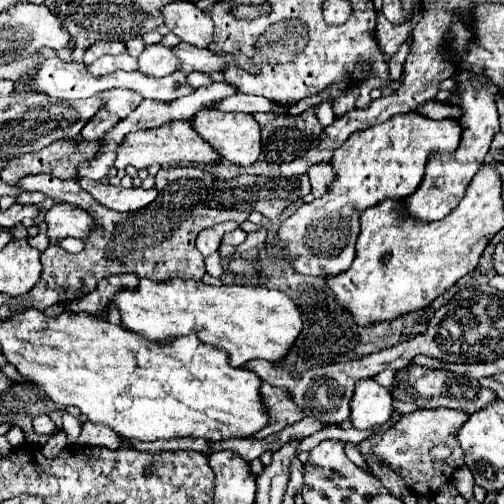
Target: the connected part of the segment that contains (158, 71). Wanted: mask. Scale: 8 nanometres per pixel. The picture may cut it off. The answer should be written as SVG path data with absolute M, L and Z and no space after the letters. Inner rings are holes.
M147 45L137 59L137 71L153 77L163 77L175 71L175 55L161 45Z

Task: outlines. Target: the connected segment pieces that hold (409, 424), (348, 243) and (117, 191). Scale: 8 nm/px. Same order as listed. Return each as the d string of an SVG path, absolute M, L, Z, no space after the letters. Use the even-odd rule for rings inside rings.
M421 409L407 415L401 415L401 419L389 427L387 431L377 431L371 437L357 443L359 453L369 459L375 457L395 473L399 473L405 479L405 485L415 495L429 495L433 497L437 489L451 481L451 475L457 467L463 465L463 453L455 441L455 431L465 423L467 413L459 409ZM437 445L447 445L451 449L449 459L435 463L431 457L431 449Z
M409 111L405 115L393 115L393 119L387 119L381 125L369 127L365 131L355 131L341 149L335 149L333 153L333 167L337 173L337 179L329 185L327 193L321 199L315 199L313 203L305 203L299 207L289 219L283 221L283 225L277 231L277 241L285 245L289 251L289 263L293 269L301 275L337 275L349 269L353 257L355 257L355 241L359 235L359 215L375 207L377 203L385 199L403 199L409 197L419 183L425 177L425 165L429 161L429 155L433 153L453 153L457 149L457 143L461 141L461 123L459 119L429 119L421 113Z
M81 179L79 183L101 205L115 211L137 211L149 205L157 197L155 189L143 189L143 187L125 189L125 187L113 187L113 185L105 185L101 181L91 181L91 179Z

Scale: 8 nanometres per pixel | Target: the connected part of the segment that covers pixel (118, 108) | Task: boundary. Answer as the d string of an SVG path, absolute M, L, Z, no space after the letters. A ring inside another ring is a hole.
M109 89L109 91L101 91L97 95L99 99L105 101L105 109L109 113L115 113L117 117L127 117L131 111L137 109L137 105L143 101L137 93L127 91L127 89Z

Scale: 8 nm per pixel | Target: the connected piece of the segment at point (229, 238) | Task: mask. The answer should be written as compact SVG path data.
M235 229L235 231L231 231L231 233L225 233L221 243L225 243L225 245L235 245L235 247L237 247L237 245L241 245L245 239L247 239L247 233L245 233L243 229Z

